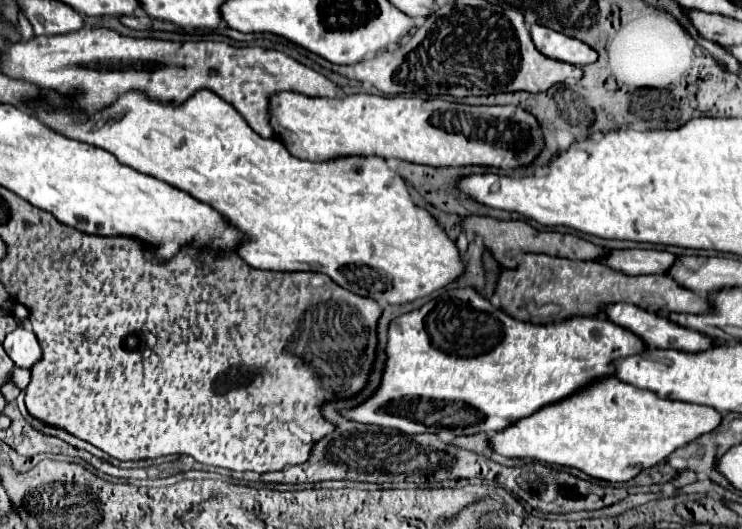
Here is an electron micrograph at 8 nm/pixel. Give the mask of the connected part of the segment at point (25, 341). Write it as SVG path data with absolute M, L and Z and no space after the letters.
M27 325L17 327L13 333L9 333L9 337L3 341L3 349L11 357L11 361L23 369L31 369L37 361L41 361L39 341L37 337L33 337Z

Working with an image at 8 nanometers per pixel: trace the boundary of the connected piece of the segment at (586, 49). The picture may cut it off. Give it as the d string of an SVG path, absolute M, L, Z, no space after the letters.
M531 25L531 39L533 39L535 47L541 53L545 53L545 57L555 59L555 61L583 67L597 59L597 53L583 41L567 37L563 33L547 29L543 25Z

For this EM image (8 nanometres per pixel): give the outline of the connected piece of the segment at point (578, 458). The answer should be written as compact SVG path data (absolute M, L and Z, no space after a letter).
M615 377L601 379L589 385L589 389L583 389L583 393L577 393L577 397L569 397L565 401L559 401L557 405L547 405L545 409L539 409L537 413L517 421L517 425L495 433L491 437L491 447L505 457L531 457L551 465L575 467L593 479L603 479L609 483L627 483L641 471L667 461L667 457L675 449L685 447L697 437L717 429L721 425L721 419L721 413L713 407L661 399L653 391L639 389Z

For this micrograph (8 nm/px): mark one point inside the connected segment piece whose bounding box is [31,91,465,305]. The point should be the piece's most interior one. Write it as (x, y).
(353, 219)

